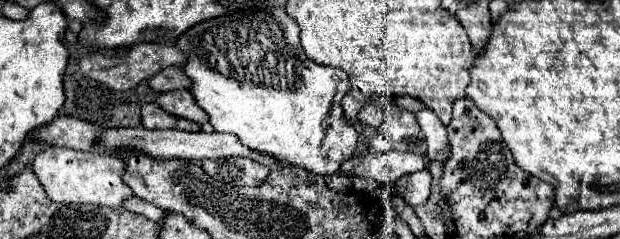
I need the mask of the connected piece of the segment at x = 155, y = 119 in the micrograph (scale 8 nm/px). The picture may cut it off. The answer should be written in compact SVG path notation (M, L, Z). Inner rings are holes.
M156 104L142 106L142 124L144 124L144 128L150 128L150 130L154 130L154 128L178 128L178 130L188 130L188 132L200 130L200 126L196 122L176 118L176 116L164 112Z

